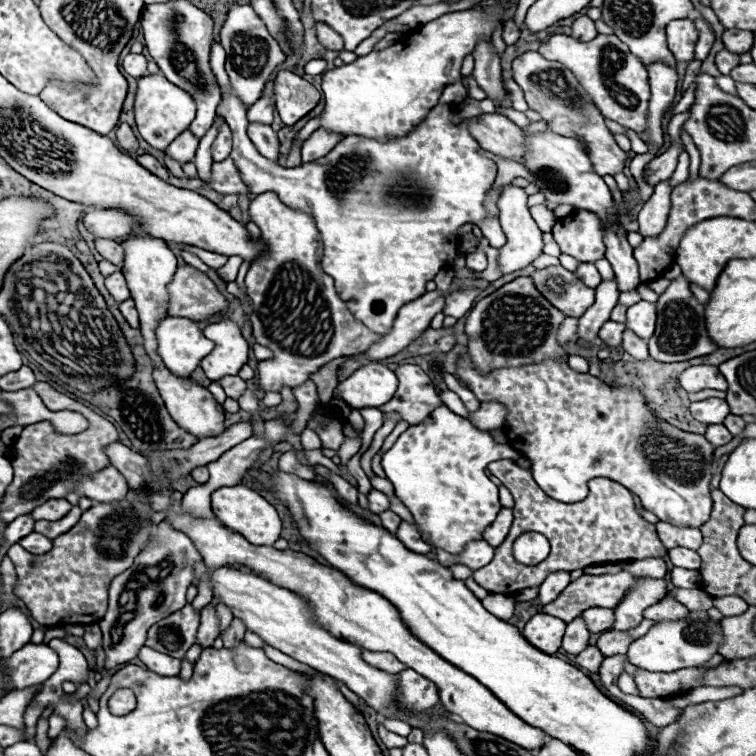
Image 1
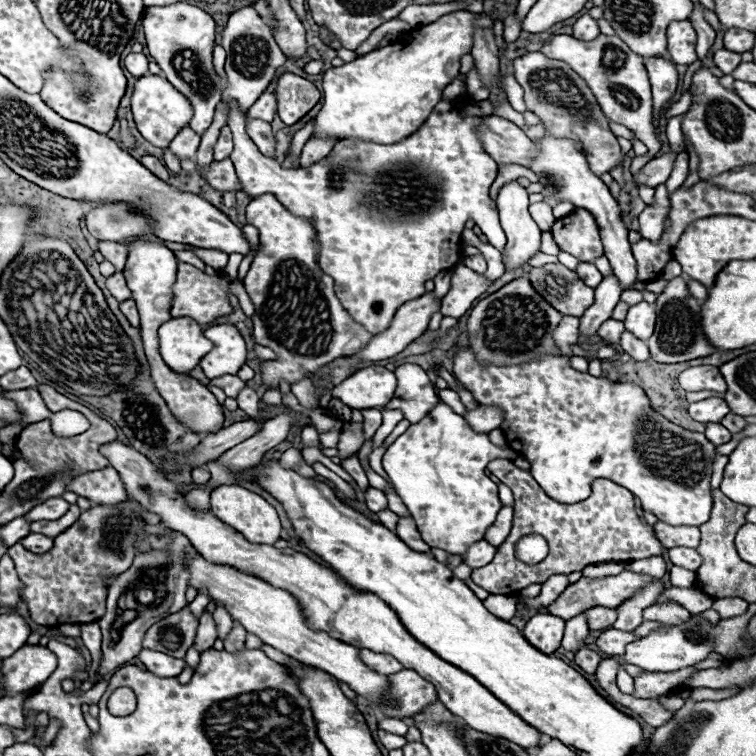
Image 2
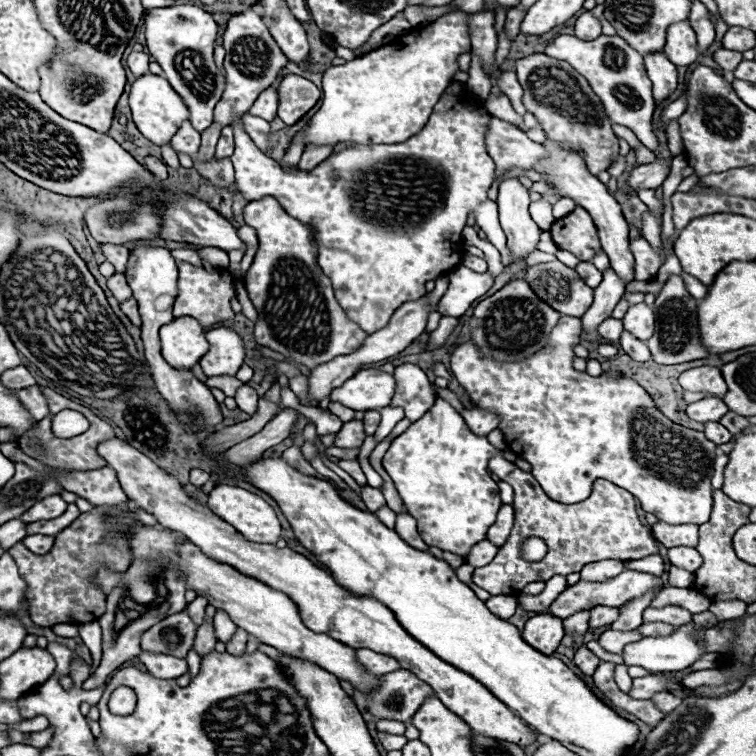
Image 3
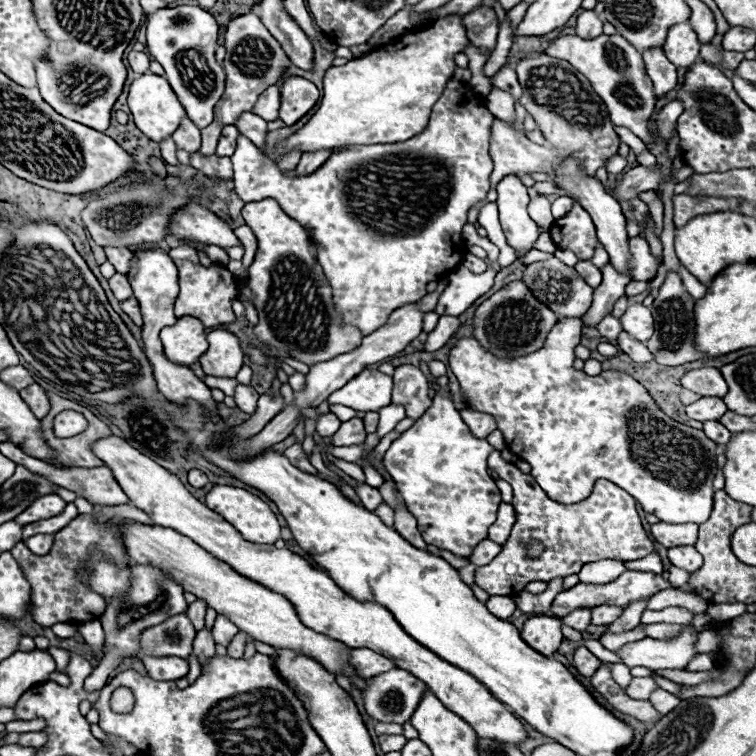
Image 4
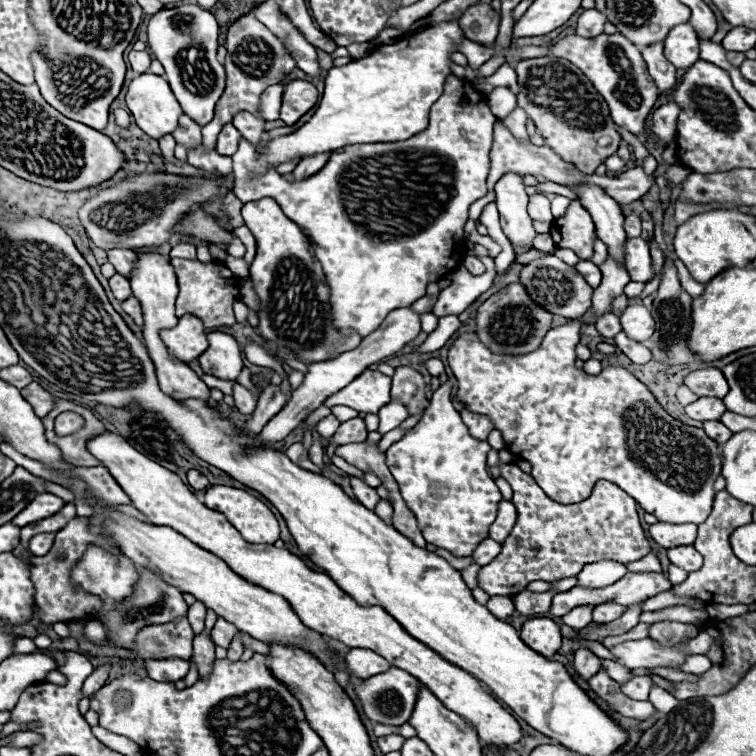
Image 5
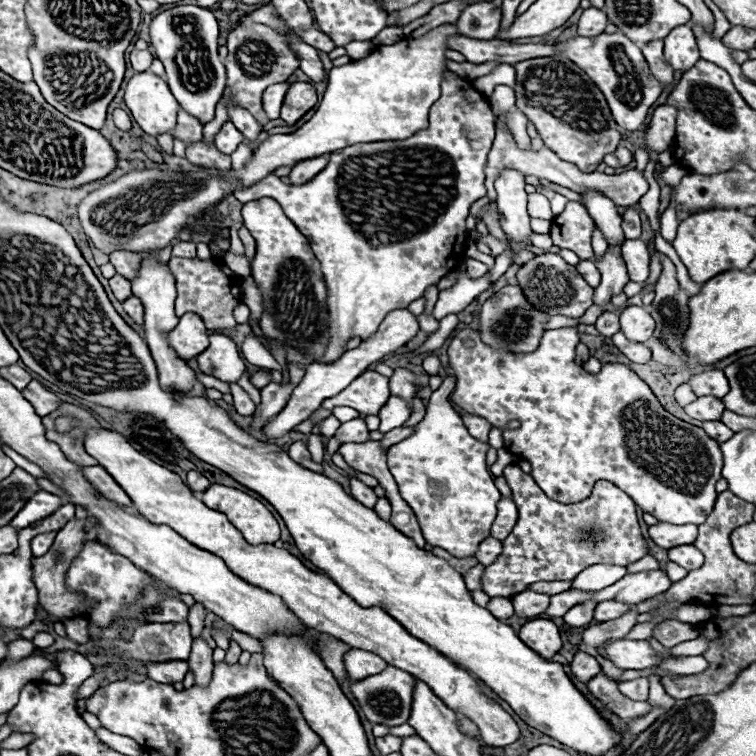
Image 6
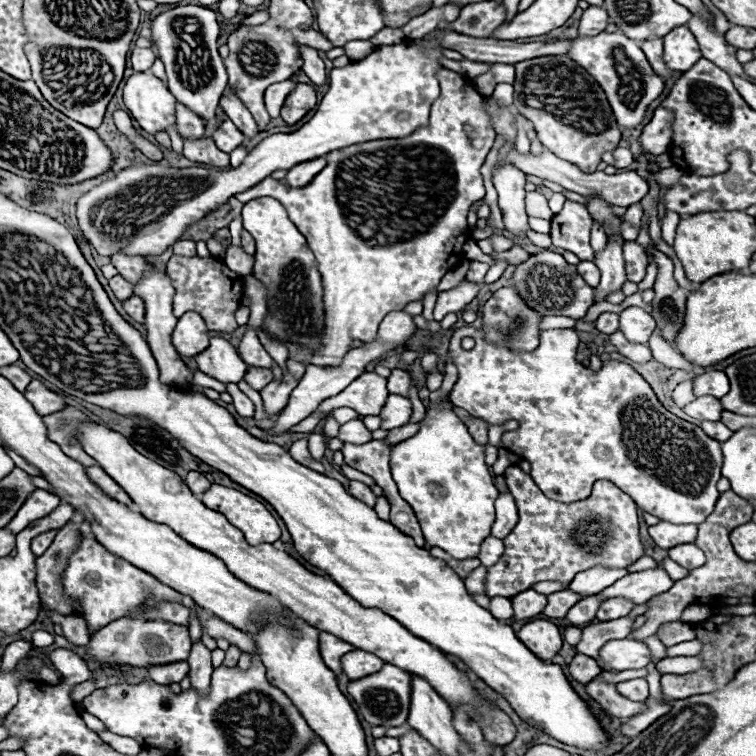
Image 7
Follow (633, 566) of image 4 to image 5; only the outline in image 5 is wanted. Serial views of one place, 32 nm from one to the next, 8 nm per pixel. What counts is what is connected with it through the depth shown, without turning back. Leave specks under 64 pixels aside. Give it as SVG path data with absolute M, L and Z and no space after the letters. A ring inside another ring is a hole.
M648 554L636 562L630 562L630 564L626 564L626 568L630 572L660 572L662 570L660 560L654 554Z

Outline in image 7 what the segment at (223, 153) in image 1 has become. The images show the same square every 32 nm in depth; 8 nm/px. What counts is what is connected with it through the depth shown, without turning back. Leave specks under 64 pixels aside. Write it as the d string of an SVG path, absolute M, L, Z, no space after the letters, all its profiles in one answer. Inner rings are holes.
M224 120L222 126L212 134L212 138L216 146L226 154L230 154L234 148L238 148L244 142L244 134L230 120Z

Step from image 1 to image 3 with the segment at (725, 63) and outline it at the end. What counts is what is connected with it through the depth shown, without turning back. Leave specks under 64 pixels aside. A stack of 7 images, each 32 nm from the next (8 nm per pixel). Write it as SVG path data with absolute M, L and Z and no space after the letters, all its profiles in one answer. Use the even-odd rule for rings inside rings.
M720 48L720 50L714 52L714 62L716 62L724 72L732 72L732 70L742 62L742 54Z

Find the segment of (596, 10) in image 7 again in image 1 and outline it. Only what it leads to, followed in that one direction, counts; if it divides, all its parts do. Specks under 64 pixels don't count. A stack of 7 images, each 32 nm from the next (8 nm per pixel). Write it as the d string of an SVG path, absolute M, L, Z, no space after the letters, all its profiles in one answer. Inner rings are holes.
M580 16L580 18L576 18L574 20L574 24L572 24L572 38L576 38L576 40L580 40L580 42L584 42L584 40L592 40L592 38L596 38L596 28L594 28L594 20L590 20L588 16Z

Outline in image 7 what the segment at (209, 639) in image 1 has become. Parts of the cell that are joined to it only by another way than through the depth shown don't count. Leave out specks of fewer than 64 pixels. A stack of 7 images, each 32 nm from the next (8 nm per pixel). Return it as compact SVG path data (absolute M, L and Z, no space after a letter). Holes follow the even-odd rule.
M196 642L196 644L192 644L192 652L186 662L190 664L192 688L206 692L210 688L210 676L214 670L212 662L210 662L210 650L202 642Z

